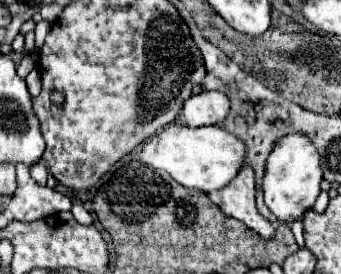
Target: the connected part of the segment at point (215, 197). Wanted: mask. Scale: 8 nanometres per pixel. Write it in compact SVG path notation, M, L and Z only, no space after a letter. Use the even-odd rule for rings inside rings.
M247 164L229 186L209 194L209 198L221 208L221 212L225 212L225 216L243 222L263 240L271 240L275 236L273 224L265 220L255 208L255 174Z

